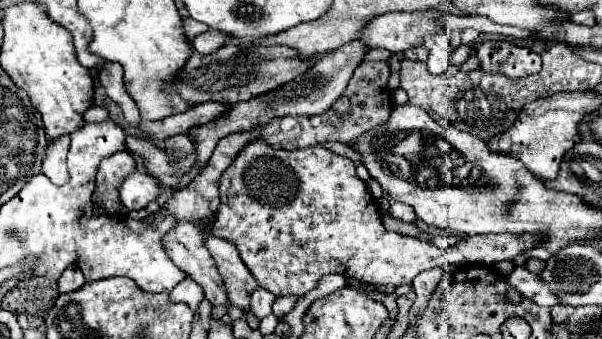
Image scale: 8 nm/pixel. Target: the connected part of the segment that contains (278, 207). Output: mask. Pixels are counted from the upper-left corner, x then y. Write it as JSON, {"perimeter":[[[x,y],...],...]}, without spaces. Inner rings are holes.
{"perimeter":[[[256,140],[246,146],[232,162],[232,166],[220,178],[220,198],[222,204],[218,208],[218,218],[212,224],[212,234],[232,242],[256,276],[260,286],[276,296],[302,296],[308,290],[314,290],[322,276],[326,274],[342,274],[348,278],[356,278],[366,284],[388,284],[388,286],[402,286],[410,284],[420,272],[432,270],[444,264],[484,264],[492,266],[502,260],[512,260],[518,254],[524,254],[532,248],[544,246],[544,234],[480,234],[458,244],[450,246],[448,250],[438,248],[432,242],[402,236],[396,232],[388,232],[382,224],[378,202],[370,196],[366,184],[356,176],[356,166],[350,158],[334,154],[324,146],[316,144],[304,150],[274,150],[272,146]],[[270,186],[280,190],[270,198]]]}

